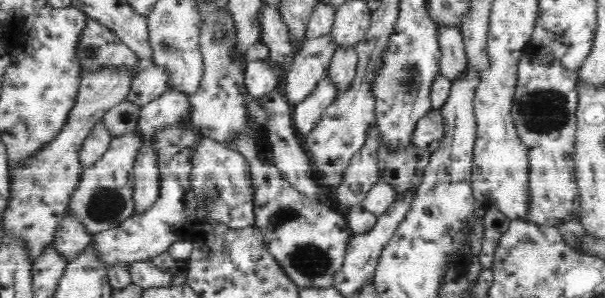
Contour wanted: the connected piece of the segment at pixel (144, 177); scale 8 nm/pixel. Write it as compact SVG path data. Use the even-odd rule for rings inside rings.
M148 142L146 150L138 154L132 176L134 177L134 206L131 216L140 216L148 212L158 198L159 176L158 169L155 167L155 156L151 152L151 142Z

